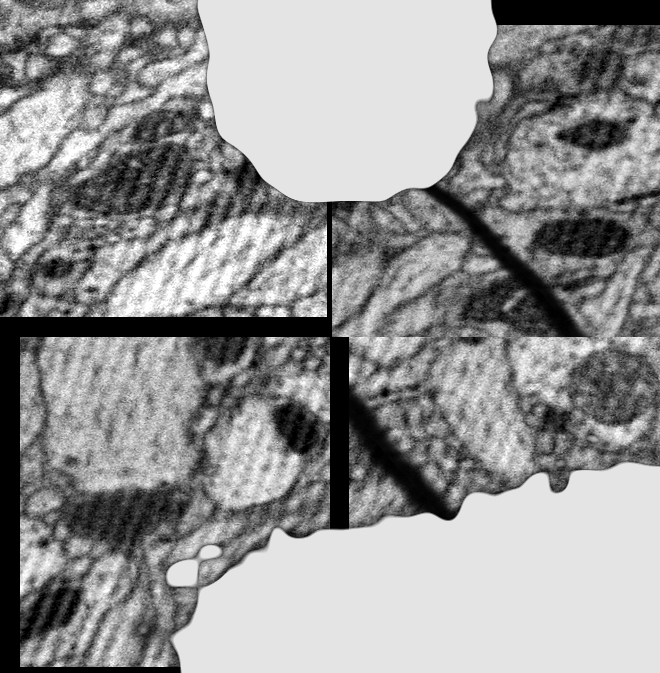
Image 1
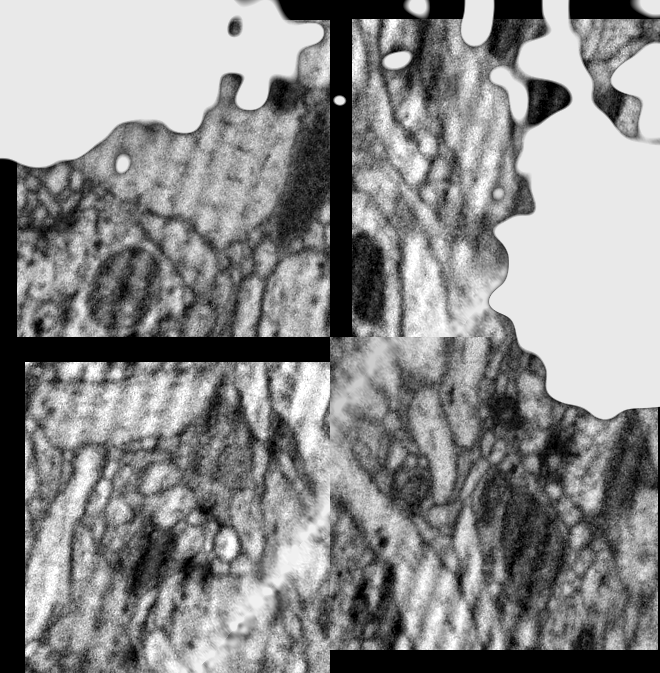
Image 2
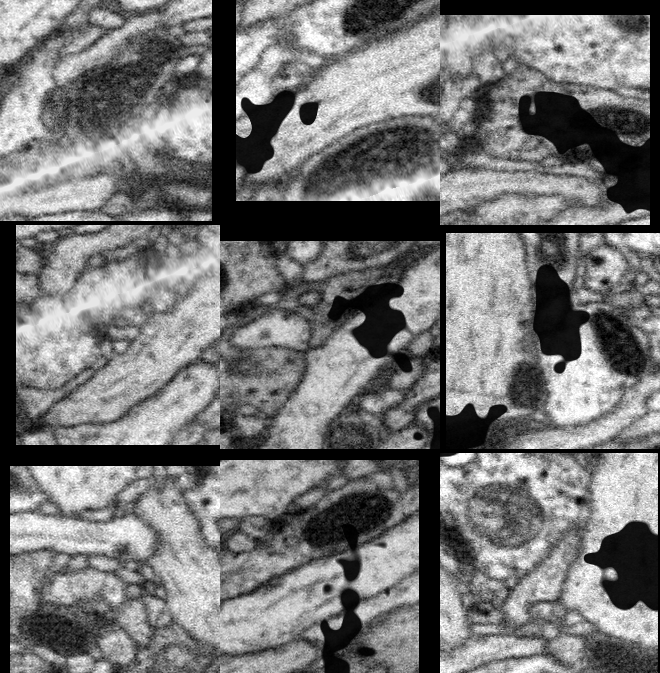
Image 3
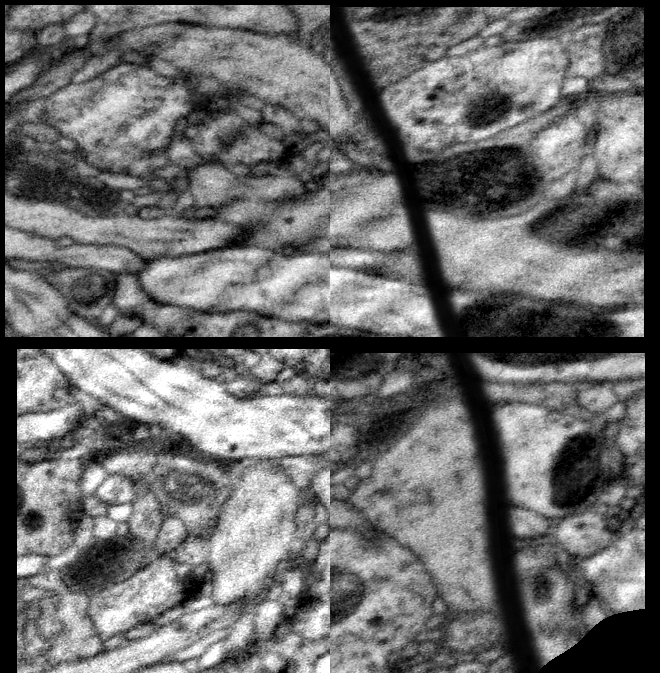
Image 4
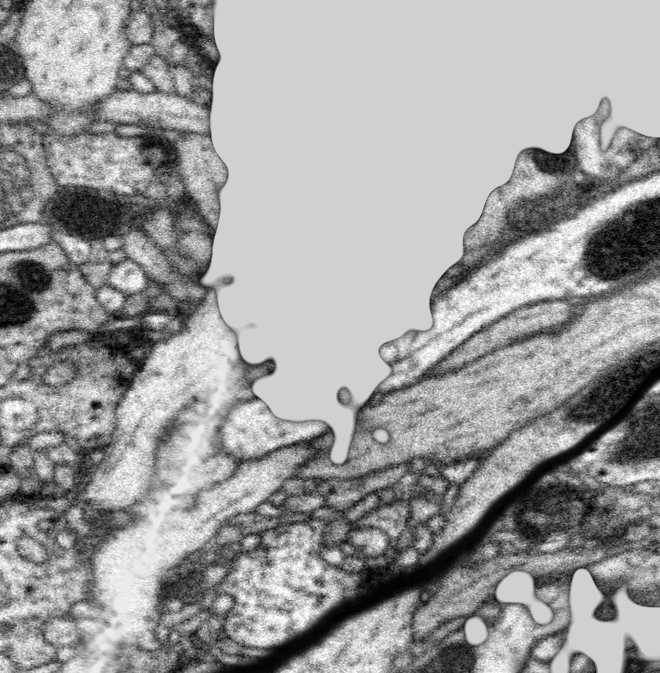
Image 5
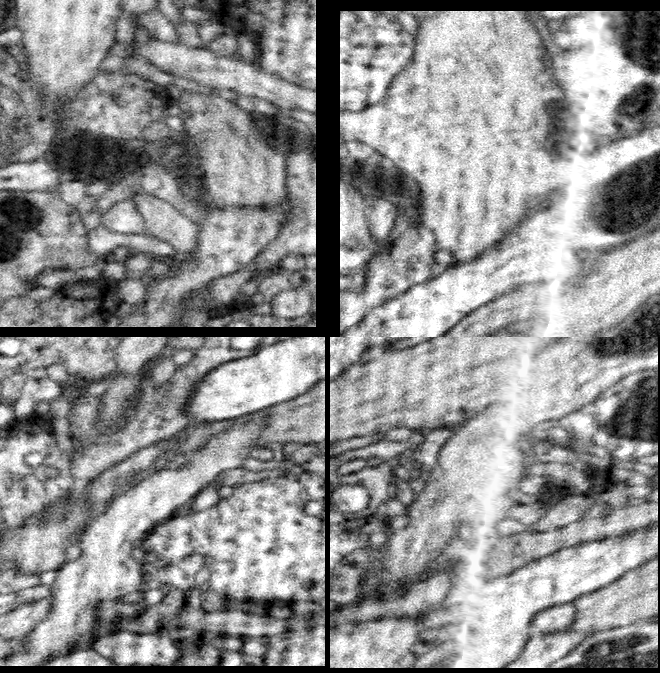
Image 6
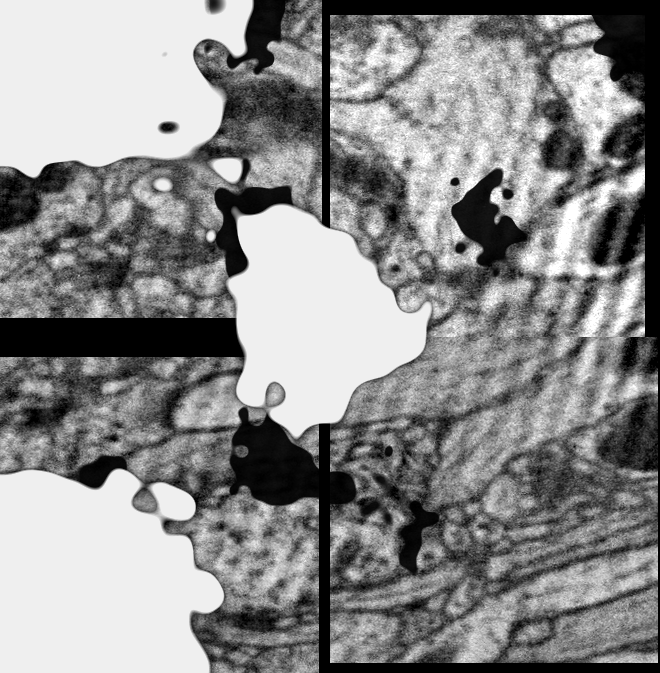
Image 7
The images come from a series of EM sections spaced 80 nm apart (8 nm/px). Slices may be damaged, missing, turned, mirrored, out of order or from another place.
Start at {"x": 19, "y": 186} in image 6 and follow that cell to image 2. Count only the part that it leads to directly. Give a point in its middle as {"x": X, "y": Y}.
{"x": 161, "y": 657}

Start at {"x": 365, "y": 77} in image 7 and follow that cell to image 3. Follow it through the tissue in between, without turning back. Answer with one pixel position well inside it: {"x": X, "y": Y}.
{"x": 522, "y": 495}

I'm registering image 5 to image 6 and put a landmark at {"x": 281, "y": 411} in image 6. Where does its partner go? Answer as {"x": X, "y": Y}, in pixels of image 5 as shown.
{"x": 298, "y": 453}

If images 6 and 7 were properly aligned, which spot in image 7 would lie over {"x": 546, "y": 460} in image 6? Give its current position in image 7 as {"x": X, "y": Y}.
{"x": 544, "y": 481}

